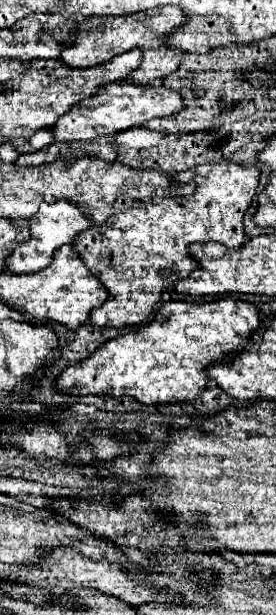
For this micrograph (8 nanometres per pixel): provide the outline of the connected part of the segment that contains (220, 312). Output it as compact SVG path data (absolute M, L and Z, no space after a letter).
M234 297L204 303L166 301L150 325L110 339L90 357L68 365L58 375L54 389L66 395L130 395L140 403L190 401L208 383L204 369L212 361L244 349L250 333L258 325L258 309Z

